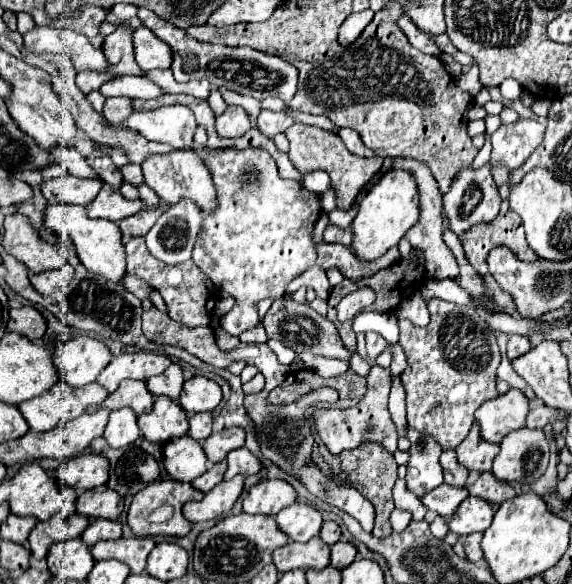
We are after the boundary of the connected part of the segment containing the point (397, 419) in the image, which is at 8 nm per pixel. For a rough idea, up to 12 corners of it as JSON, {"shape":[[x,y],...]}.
{"shape":[[392,380],[390,402],[392,420],[398,434],[408,430],[404,386],[400,380]]}

